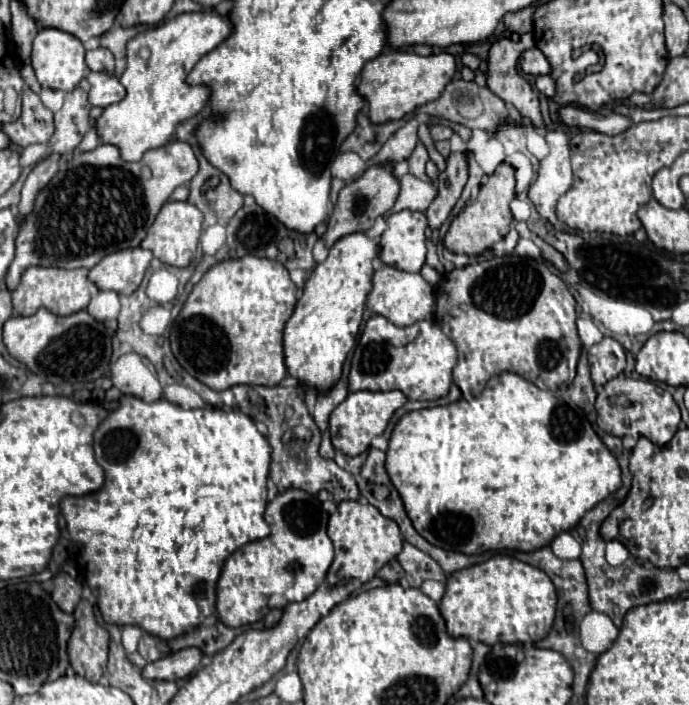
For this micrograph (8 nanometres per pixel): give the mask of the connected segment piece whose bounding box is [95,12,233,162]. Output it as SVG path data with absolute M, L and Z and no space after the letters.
M189 12L137 34L127 44L127 68L119 78L127 94L121 102L107 106L95 120L99 140L117 146L121 158L129 162L141 160L151 148L165 146L173 138L175 128L201 114L209 100L209 90L205 86L185 84L187 74L207 52L217 48L231 30L227 16L215 12Z

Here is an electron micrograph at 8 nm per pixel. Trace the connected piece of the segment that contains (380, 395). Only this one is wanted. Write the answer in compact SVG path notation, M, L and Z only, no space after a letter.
M399 390L391 392L351 392L331 414L329 432L335 450L341 450L347 456L359 456L361 452L369 450L371 440L381 436L397 408L401 408L407 398Z

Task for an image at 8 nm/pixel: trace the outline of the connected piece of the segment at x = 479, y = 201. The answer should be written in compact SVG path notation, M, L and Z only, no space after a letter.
M499 164L497 170L485 178L481 184L481 190L473 204L463 208L463 212L451 222L451 228L447 232L447 238L443 238L443 244L455 252L455 254L479 254L487 248L491 248L495 242L499 242L511 226L513 214L509 210L509 202L515 198L515 170L509 164Z

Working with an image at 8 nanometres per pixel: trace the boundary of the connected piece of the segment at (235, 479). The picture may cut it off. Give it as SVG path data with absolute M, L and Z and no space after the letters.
M123 396L119 408L107 416L97 432L95 432L95 458L105 470L105 486L93 494L87 496L65 496L61 500L61 512L67 520L67 530L71 536L71 542L79 548L81 564L85 568L85 582L93 590L97 598L97 606L109 624L133 624L145 630L151 636L159 636L163 640L177 638L185 634L187 630L199 626L205 618L215 614L215 600L217 600L217 580L221 574L221 568L237 548L241 548L247 542L259 540L269 536L269 524L263 520L263 512L267 506L267 474L269 474L269 462L271 462L271 446L267 438L255 428L253 420L243 414L241 410L183 410L177 404L171 404L167 400L157 400L153 404L145 404L143 400Z

